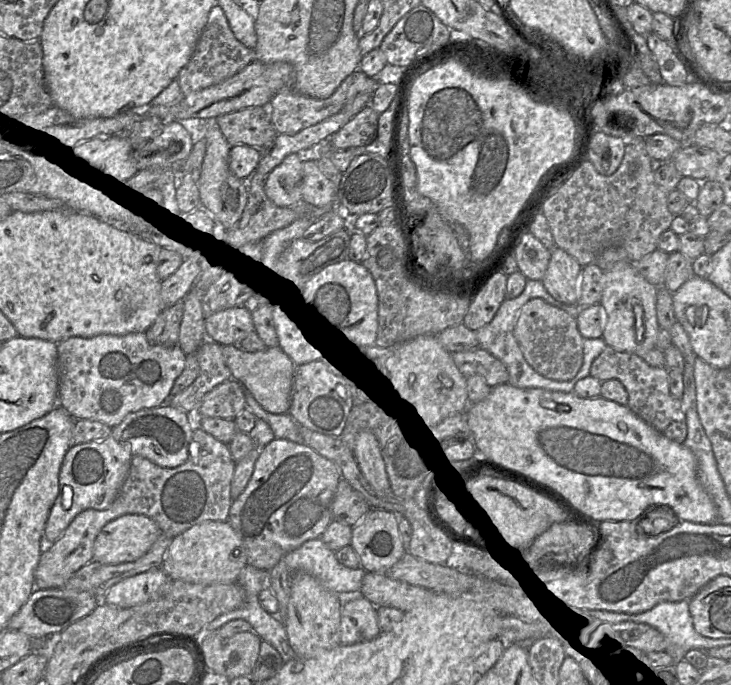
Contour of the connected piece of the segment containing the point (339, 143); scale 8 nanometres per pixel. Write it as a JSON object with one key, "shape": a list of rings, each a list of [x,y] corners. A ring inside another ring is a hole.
{"shape":[[[370,105],[365,106],[330,137],[332,149],[362,150],[375,139],[379,116]]]}

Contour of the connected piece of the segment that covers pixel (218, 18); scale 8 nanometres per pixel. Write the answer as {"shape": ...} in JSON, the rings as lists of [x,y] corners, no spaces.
{"shape":[[[216,3],[210,10],[207,23],[189,62],[180,70],[177,79],[183,95],[200,91],[232,77],[256,59],[254,49],[244,46],[230,29],[223,9]]]}

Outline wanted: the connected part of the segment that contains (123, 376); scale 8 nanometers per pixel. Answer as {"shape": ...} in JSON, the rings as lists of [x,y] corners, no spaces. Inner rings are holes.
{"shape":[[[135,332],[126,335],[102,334],[91,338],[78,336],[69,337],[57,343],[57,371],[58,371],[58,404],[64,408],[74,419],[89,419],[102,422],[110,428],[116,427],[128,413],[137,412],[143,408],[153,408],[168,402],[171,388],[175,379],[185,367],[186,354],[178,344],[174,346],[161,346],[149,343],[145,332]]]}

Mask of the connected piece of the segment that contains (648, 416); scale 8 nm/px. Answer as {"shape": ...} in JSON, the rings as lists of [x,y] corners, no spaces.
{"shape":[[[607,345],[593,361],[590,376],[601,382],[619,380],[628,393],[629,409],[668,439],[679,444],[684,443],[688,434],[686,415],[683,412],[681,400],[670,393],[667,367],[652,367],[636,354],[620,352]]]}

